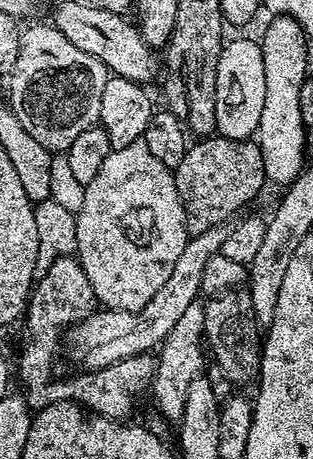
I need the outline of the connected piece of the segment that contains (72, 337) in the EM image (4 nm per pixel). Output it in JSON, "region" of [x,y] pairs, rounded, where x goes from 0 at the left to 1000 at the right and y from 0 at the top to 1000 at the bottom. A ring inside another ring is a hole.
{"region":[[[706,492],[674,497],[645,510],[610,516],[581,545],[569,571],[556,571],[556,588],[543,588],[543,606],[530,606],[530,623],[466,658],[450,680],[361,680],[310,675],[272,697],[252,697],[211,725],[211,767],[256,806],[304,806],[355,793],[390,789],[419,776],[457,776],[508,760],[530,728],[556,719],[569,693],[581,693],[601,669],[629,660],[642,643],[645,597],[658,571],[700,551],[709,527],[722,527],[728,497]]]}

